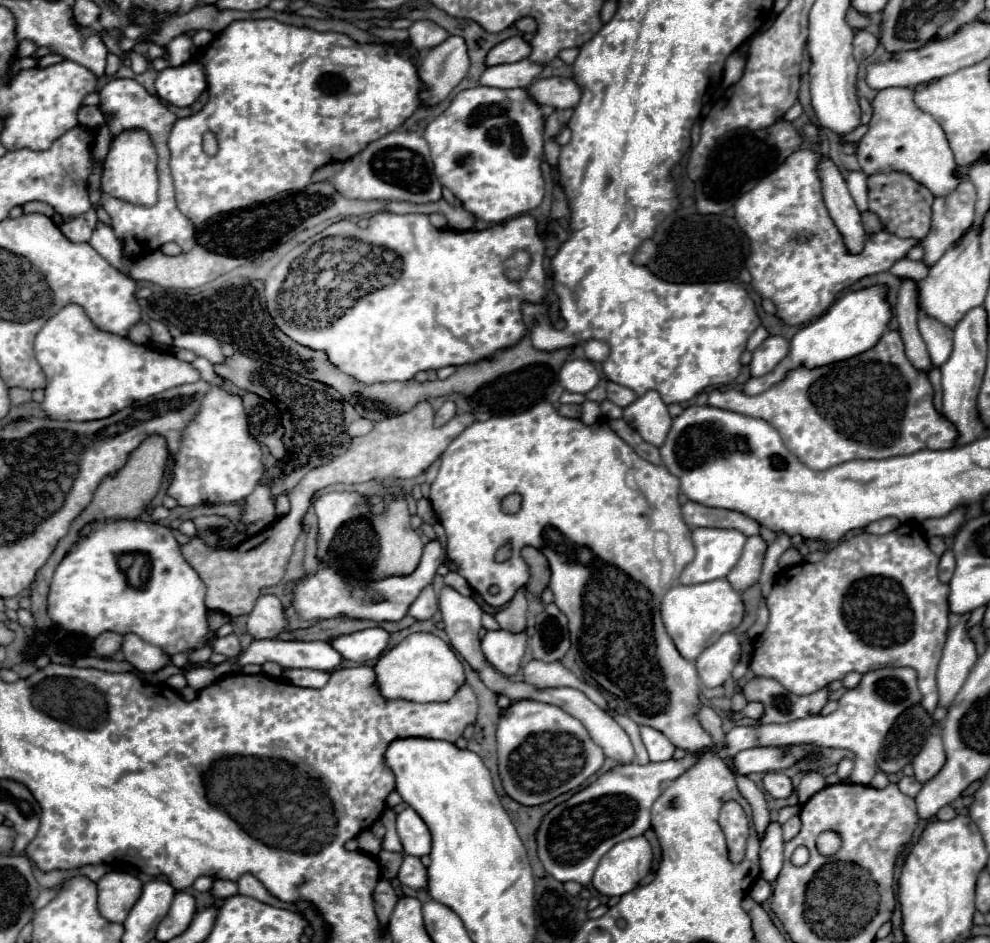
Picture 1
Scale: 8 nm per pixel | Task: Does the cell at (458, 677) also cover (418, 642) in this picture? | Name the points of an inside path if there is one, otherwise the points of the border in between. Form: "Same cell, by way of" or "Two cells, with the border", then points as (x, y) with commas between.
Same cell, by way of (439, 651)

